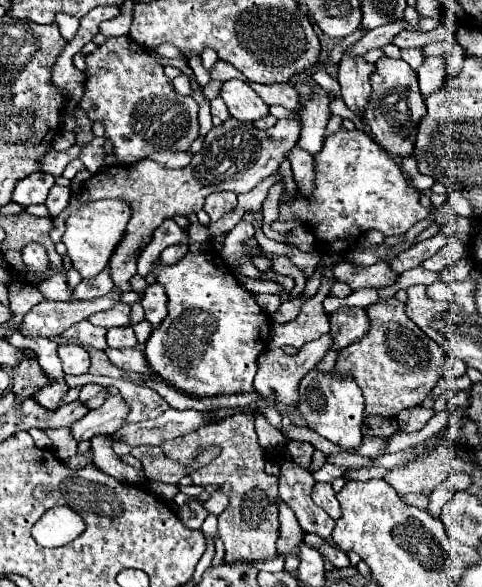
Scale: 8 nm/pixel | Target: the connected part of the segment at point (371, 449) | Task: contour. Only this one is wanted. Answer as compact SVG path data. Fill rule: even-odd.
M363 437L363 443L357 451L353 453L359 453L359 455L365 455L365 457L377 457L381 455L383 451L383 445L385 445L385 439L373 439L373 437Z

